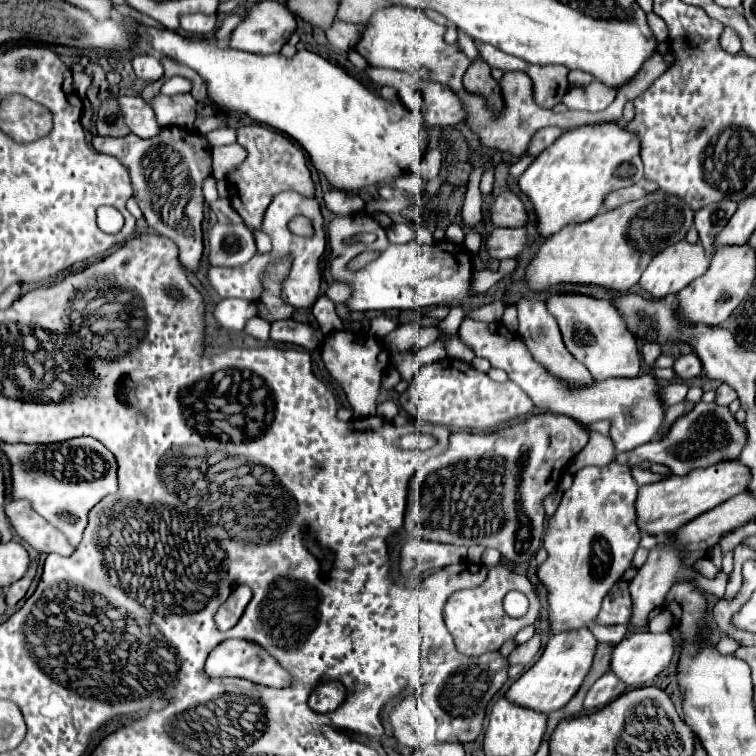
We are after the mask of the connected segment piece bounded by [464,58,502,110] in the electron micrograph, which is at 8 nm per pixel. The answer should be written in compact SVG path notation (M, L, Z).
M474 60L472 68L468 68L466 76L464 76L464 86L470 92L480 92L484 96L488 96L492 108L500 110L502 108L502 100L500 100L500 90L496 80L490 76L490 66L484 60Z

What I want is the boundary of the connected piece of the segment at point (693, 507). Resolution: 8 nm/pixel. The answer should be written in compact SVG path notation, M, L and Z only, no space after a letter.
M722 460L720 464L714 464L712 468L696 468L696 472L688 472L686 476L670 474L668 478L640 486L638 500L636 500L636 512L638 512L638 526L640 530L654 534L662 538L666 532L674 532L694 520L696 516L712 510L714 506L726 502L728 498L746 492L752 474L744 464L738 460Z

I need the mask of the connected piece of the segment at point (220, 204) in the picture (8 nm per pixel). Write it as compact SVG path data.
M214 200L210 202L210 210L218 216L218 222L208 234L210 264L240 266L248 262L256 252L256 244L240 214L236 214L236 210L230 206L230 200Z

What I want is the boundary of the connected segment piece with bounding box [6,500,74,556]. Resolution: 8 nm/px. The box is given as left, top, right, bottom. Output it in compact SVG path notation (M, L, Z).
M10 500L6 504L6 516L12 522L14 532L26 540L38 552L56 552L60 556L70 556L74 548L68 544L66 536L52 528L36 510L28 504L28 500Z

